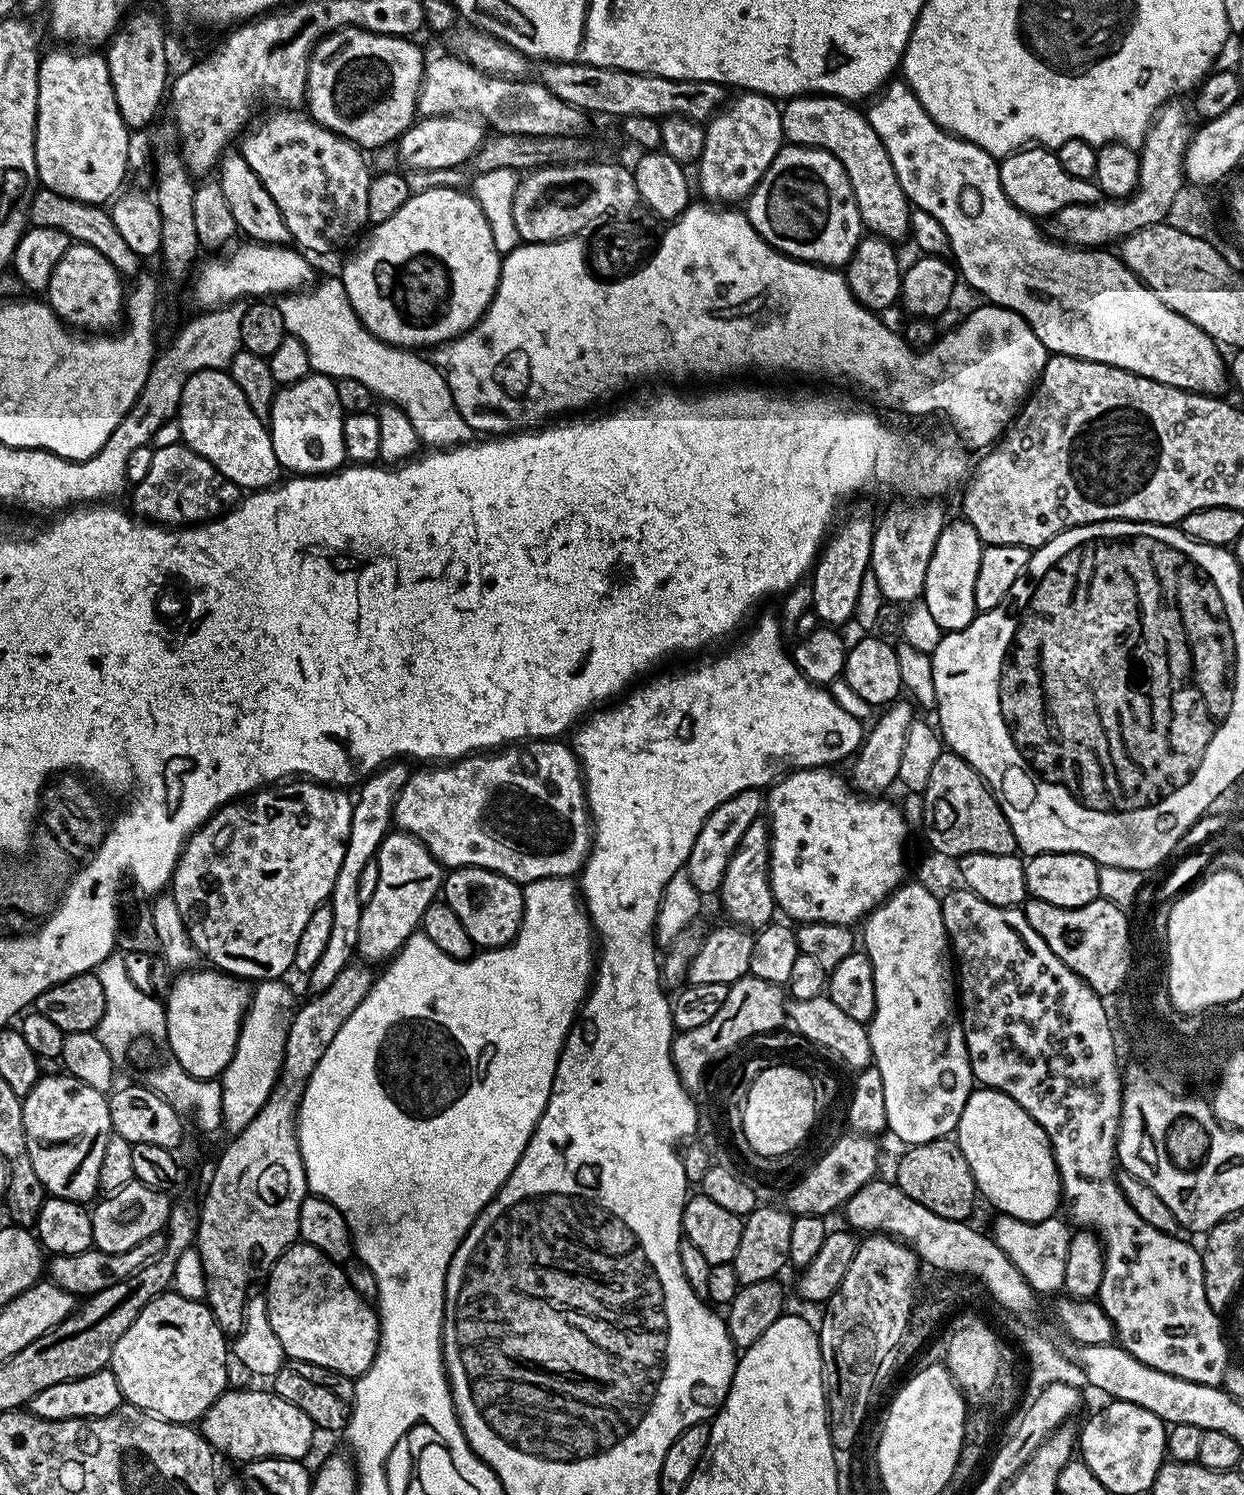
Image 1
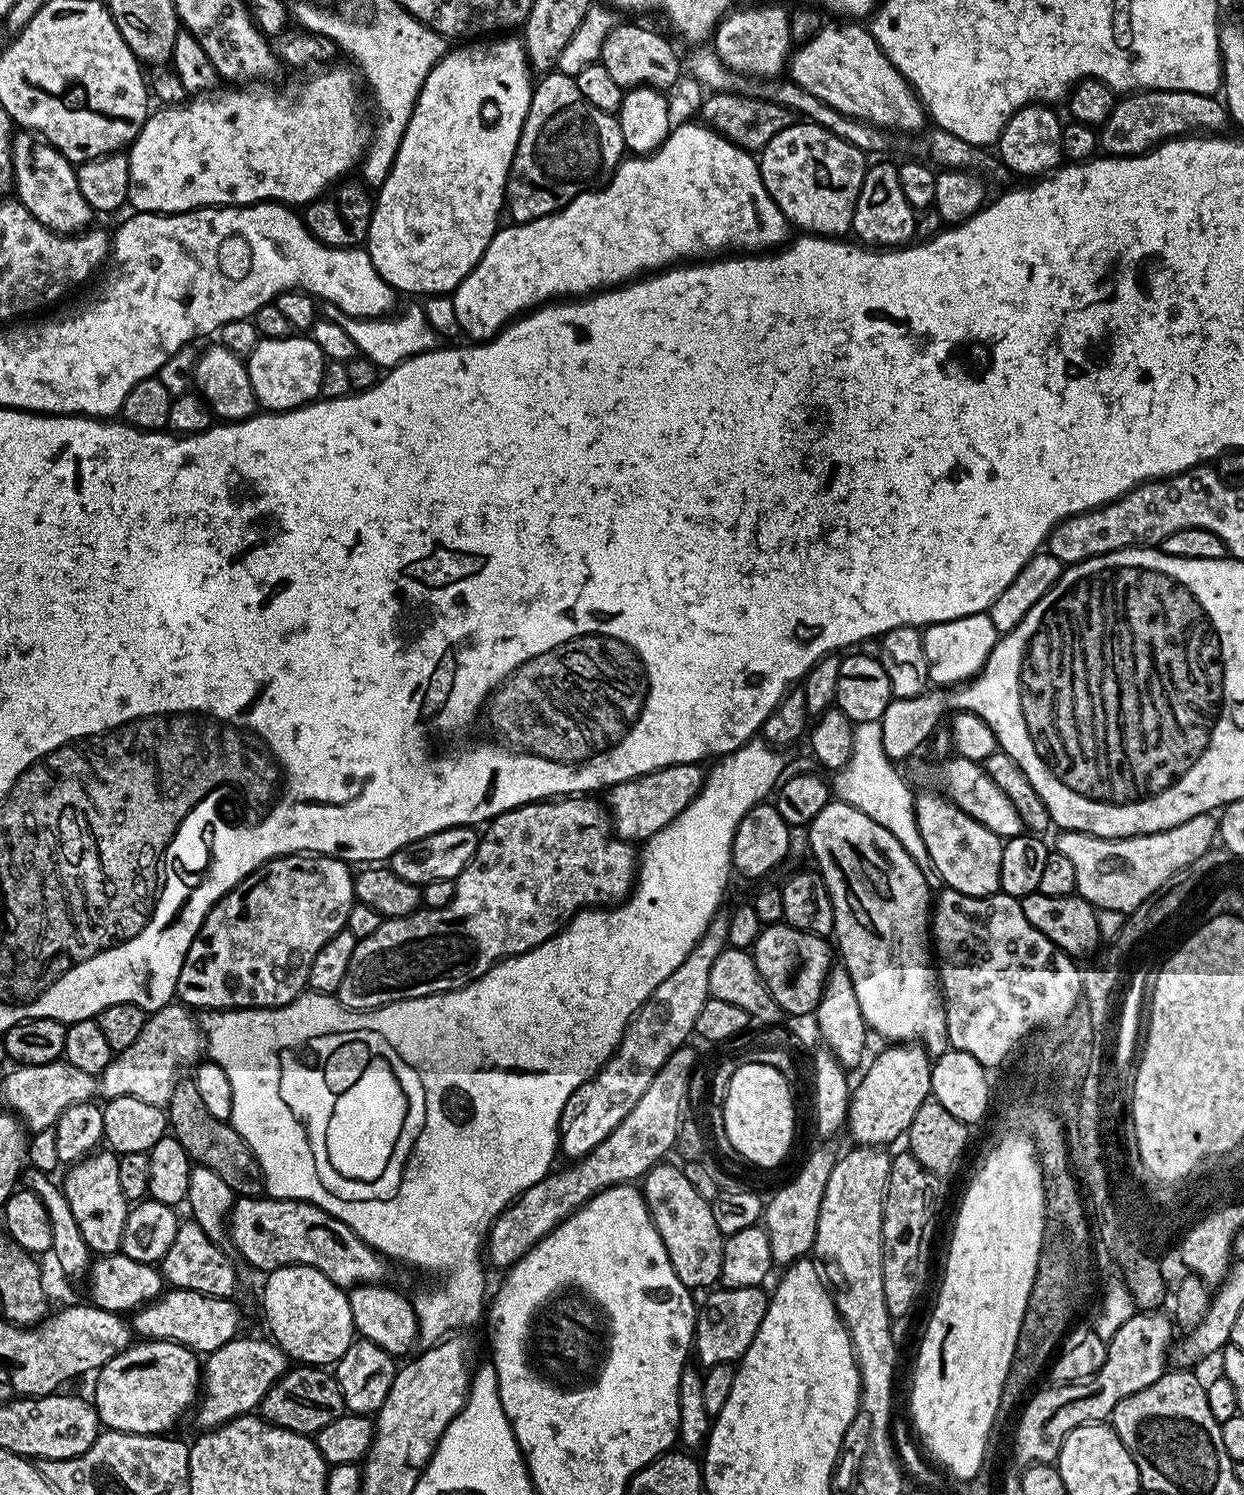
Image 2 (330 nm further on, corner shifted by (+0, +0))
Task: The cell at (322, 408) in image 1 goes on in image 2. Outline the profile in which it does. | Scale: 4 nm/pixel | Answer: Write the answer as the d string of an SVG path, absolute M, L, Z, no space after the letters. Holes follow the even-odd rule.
M289 334L282 338L261 338L249 356L246 358L248 373L250 374L250 386L254 386L256 403L261 409L268 412L289 412L295 408L301 408L304 404L310 404L320 396L322 386L322 370L326 363L326 357L320 347L313 342L308 334Z

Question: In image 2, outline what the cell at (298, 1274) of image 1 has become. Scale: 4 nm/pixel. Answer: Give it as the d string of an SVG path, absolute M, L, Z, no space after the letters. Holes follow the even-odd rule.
M291 1264L285 1268L276 1268L267 1273L264 1284L264 1320L268 1323L267 1335L283 1350L289 1361L299 1362L304 1366L332 1366L346 1354L352 1345L354 1329L350 1302L345 1289L338 1287L326 1274L314 1270L310 1266Z

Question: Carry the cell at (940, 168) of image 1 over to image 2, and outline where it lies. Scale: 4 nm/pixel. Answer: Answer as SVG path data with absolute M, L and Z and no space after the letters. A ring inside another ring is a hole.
M832 22L825 23L823 28L819 28L813 36L806 41L806 43L799 45L793 51L790 57L790 80L802 87L803 90L809 91L810 94L814 94L815 98L821 100L822 103L829 104L834 110L842 113L844 116L848 116L852 120L858 120L864 124L871 124L874 127L888 129L889 132L895 132L897 134L904 134L904 132L918 132L914 134L920 134L925 131L924 120L926 124L926 113L924 106L920 102L920 97L917 96L914 89L908 85L908 80L901 74L897 68L892 65L890 58L886 58L886 54L878 46L878 42L872 37L871 31L867 27L864 28L863 23L860 22L836 22L840 24L832 24Z

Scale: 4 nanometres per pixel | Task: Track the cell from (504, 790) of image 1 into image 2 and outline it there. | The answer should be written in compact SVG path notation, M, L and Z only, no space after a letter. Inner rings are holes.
M675 764L612 785L606 792L608 796L606 807L612 821L613 832L621 840L629 842L643 842L650 839L654 834L658 834L658 830L662 830L662 826L678 818L678 814L682 814L682 810L686 810L690 802L694 802L701 786L704 785L705 775L705 769L700 764Z

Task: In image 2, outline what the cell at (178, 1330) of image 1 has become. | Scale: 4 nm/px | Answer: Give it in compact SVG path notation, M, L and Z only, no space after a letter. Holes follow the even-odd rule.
M144 1340L110 1358L110 1362L98 1369L94 1379L94 1407L105 1429L159 1436L172 1430L183 1418L184 1411L197 1403L202 1360L192 1349L171 1340Z

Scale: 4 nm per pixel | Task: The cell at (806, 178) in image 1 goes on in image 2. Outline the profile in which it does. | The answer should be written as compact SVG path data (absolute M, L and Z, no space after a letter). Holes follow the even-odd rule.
M802 123L774 134L760 151L763 185L791 225L798 224L811 235L845 237L851 231L854 206L868 169L867 155L822 125Z

